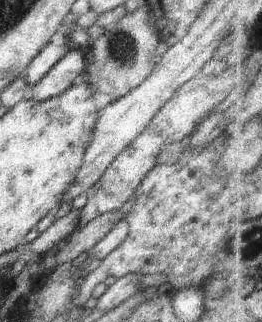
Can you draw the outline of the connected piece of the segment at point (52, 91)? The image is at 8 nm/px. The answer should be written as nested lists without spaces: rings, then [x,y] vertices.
[[[71,49],[59,63],[55,63],[55,67],[52,67],[37,85],[31,87],[32,99],[41,103],[65,93],[73,86],[75,78],[83,73],[86,63],[83,51]]]

